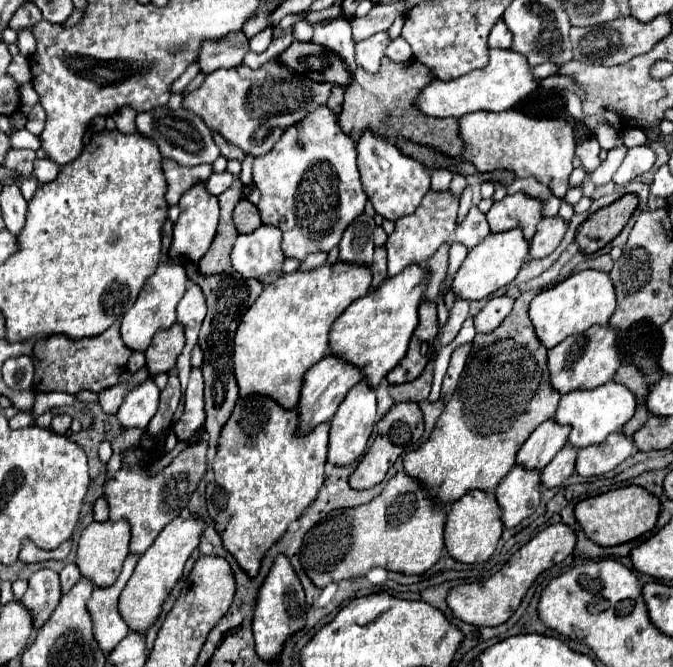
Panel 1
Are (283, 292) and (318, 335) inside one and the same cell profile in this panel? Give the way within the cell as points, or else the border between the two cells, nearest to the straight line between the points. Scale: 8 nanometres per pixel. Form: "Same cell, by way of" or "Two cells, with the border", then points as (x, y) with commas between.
Same cell, by way of (285, 323)

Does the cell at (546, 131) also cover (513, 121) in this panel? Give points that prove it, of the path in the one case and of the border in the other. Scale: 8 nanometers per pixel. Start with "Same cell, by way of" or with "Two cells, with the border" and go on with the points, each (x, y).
Same cell, by way of (538, 138)

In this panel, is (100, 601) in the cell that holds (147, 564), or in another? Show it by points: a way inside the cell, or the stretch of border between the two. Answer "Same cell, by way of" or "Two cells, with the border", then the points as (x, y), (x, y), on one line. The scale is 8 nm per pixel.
Two cells, with the border (129, 632), (126, 621), (124, 621), (124, 618), (118, 611), (118, 605), (120, 595), (126, 583), (133, 575), (139, 556)

